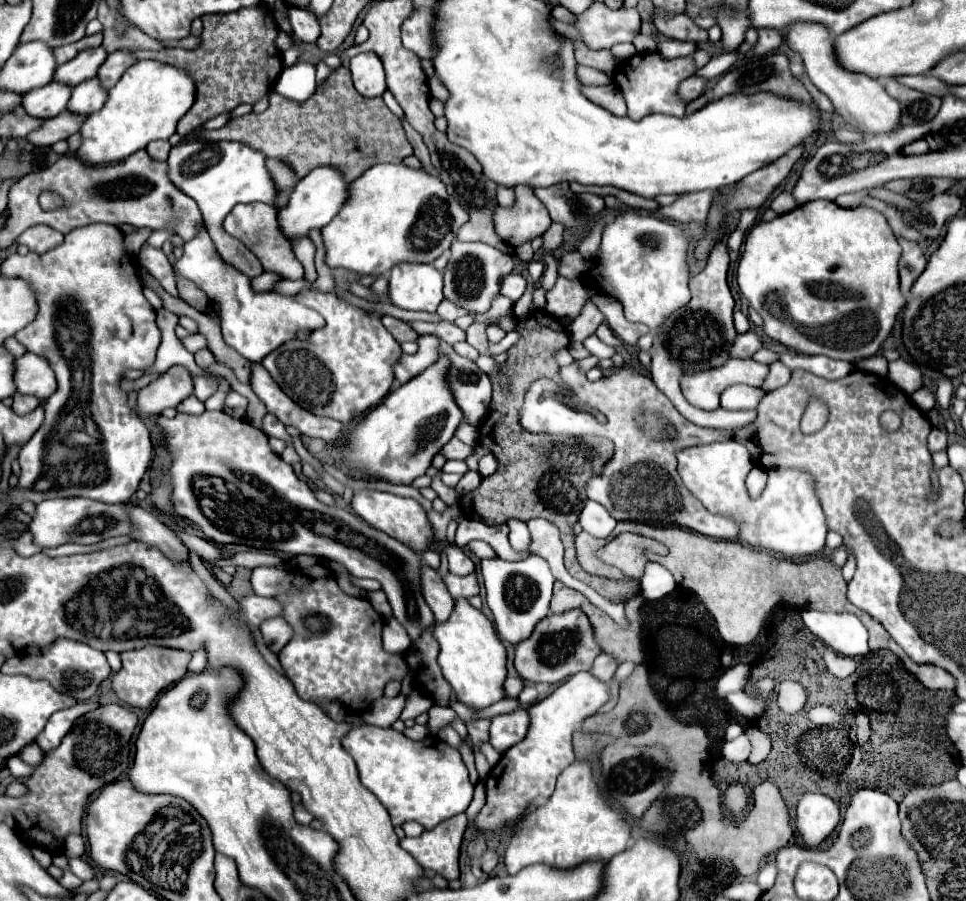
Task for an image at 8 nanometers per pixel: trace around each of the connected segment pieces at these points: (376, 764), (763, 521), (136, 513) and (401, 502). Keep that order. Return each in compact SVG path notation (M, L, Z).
M359 725L359 727L353 727L343 737L343 747L355 759L361 783L375 797L379 797L379 801L389 811L393 825L403 825L405 821L419 821L425 829L433 829L441 821L463 813L473 799L473 785L469 781L467 767L465 767L459 751L433 735L425 737L423 741L413 741L395 729Z
M733 439L707 443L677 451L679 475L685 487L709 509L731 517L739 529L739 539L763 551L781 553L789 559L801 559L823 551L827 525L821 503L817 503L815 481L801 469L773 469L767 487L757 499L751 499L745 487L747 473L754 467L747 447Z
M131 507L131 521L137 525L137 531L131 533L133 539L159 547L171 561L189 563L189 549L185 547L185 543L155 515L147 513L141 507Z
M361 489L361 491L355 491L351 507L371 527L375 527L379 531L385 531L389 537L405 543L415 553L421 553L421 551L429 549L434 543L431 523L427 521L425 511L415 511L415 499L399 497L399 495L383 493L383 491L375 491L375 489Z

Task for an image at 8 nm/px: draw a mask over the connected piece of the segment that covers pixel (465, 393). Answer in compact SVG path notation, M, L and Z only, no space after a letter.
M441 341L441 355L445 353L453 361L449 381L451 381L451 389L455 393L457 405L461 407L463 415L469 419L471 425L479 425L489 411L491 379L475 365L475 361L459 357L455 351L451 351L451 345Z

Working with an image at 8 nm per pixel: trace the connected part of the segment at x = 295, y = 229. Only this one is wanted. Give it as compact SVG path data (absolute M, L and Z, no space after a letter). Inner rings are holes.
M317 167L307 177L303 177L291 193L289 203L279 211L279 225L287 237L307 235L315 227L325 227L349 199L349 181L337 167Z

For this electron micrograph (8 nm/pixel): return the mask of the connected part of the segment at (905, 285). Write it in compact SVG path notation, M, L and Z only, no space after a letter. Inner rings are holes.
M897 237L903 253L901 253L901 259L899 259L899 279L901 279L901 293L903 295L909 295L913 283L917 281L917 277L925 271L925 265L927 265L927 259L921 251L921 247L915 243L915 241L909 241L909 239L903 239L903 237Z

